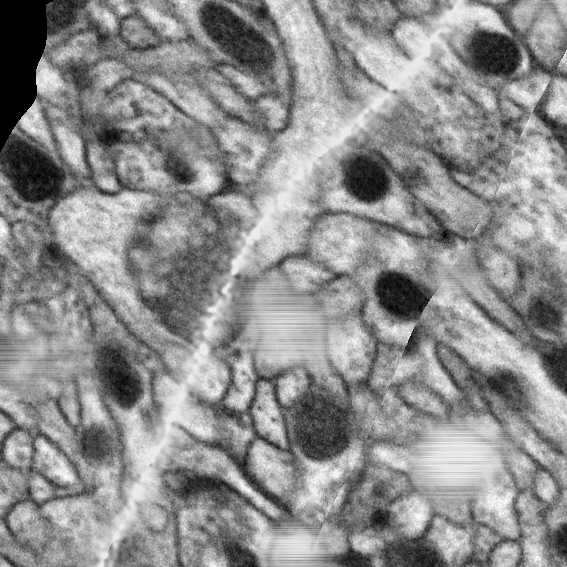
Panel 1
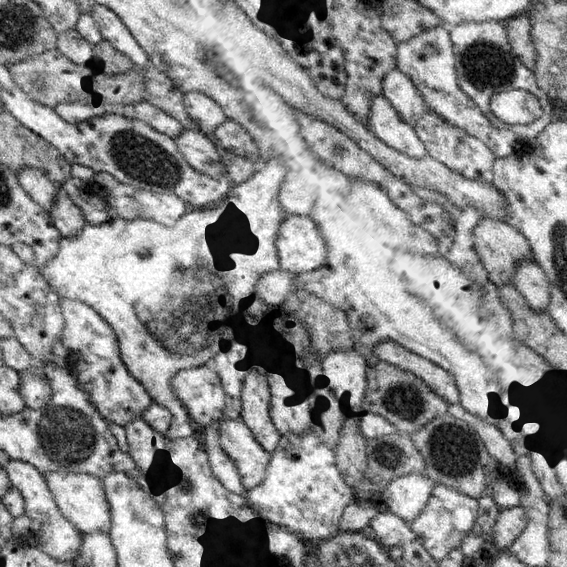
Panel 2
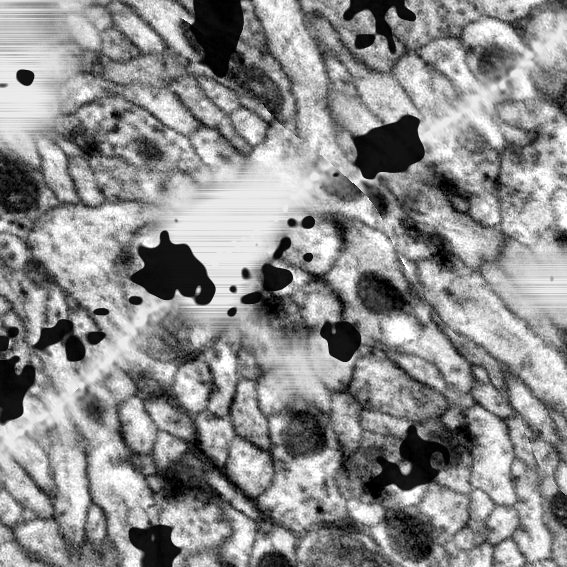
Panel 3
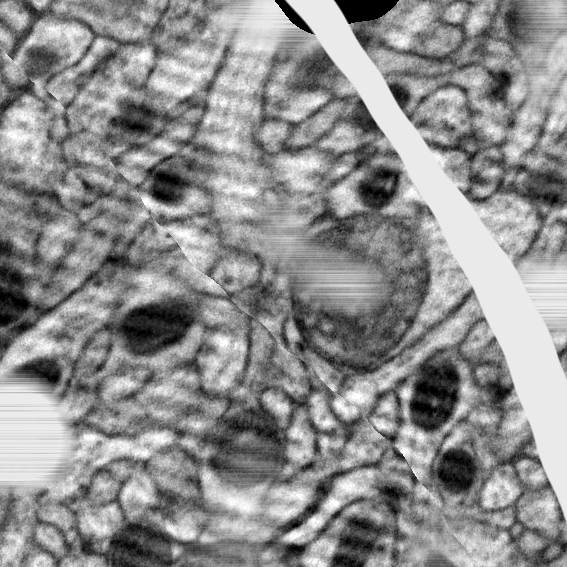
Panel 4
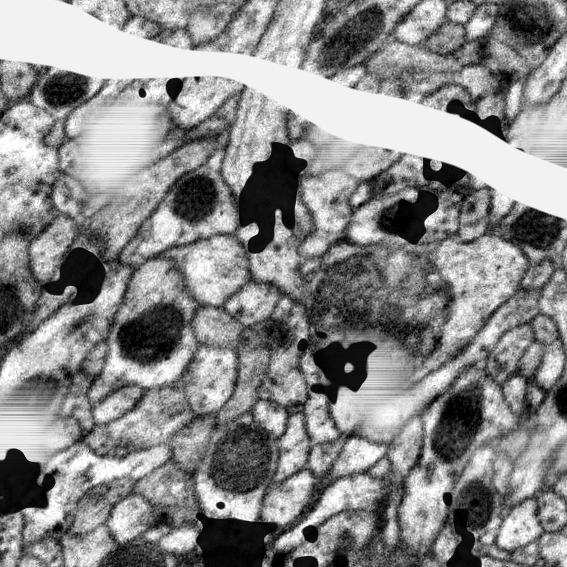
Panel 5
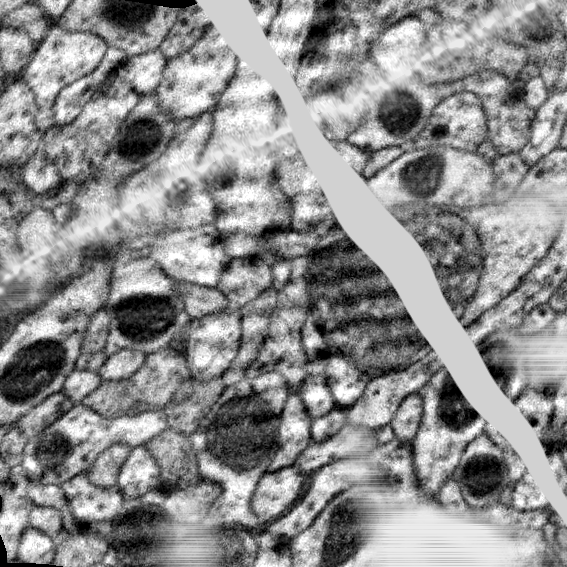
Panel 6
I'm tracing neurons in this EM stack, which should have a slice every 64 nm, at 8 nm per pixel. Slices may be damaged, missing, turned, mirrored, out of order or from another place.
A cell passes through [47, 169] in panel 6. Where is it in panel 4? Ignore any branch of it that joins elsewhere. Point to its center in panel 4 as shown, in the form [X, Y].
[70, 191]

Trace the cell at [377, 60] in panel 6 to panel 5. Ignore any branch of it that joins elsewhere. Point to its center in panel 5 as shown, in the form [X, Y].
[423, 19]

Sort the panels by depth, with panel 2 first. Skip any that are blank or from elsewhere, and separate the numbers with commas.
2, 3, 1, 5, 4, 6

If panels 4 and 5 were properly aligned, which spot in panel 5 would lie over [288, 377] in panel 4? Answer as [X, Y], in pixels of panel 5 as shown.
[281, 387]

